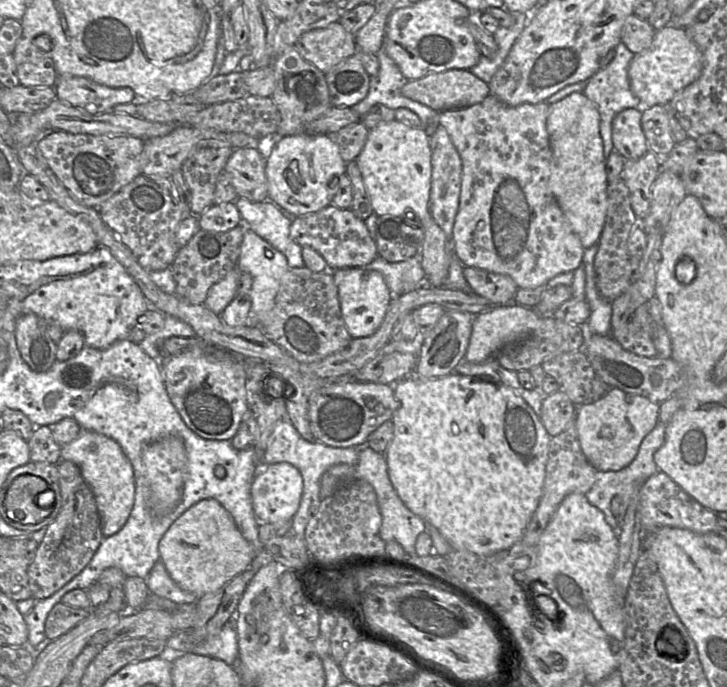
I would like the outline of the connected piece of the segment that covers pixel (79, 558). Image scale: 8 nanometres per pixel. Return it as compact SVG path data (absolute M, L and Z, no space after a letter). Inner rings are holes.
M71 461L57 463L61 508L56 518L46 527L43 540L38 544L35 556L27 569L32 598L47 598L78 575L89 563L104 538L101 519L94 494Z

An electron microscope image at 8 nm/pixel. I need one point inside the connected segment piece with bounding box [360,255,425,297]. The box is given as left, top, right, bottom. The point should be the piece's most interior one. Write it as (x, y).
(402, 277)

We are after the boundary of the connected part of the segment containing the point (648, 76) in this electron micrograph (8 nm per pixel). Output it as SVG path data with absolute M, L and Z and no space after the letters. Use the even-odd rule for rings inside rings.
M665 26L655 31L651 46L636 54L630 62L628 76L633 94L640 100L642 107L667 105L683 88L699 78L702 72L702 55L696 44L689 38L684 28Z

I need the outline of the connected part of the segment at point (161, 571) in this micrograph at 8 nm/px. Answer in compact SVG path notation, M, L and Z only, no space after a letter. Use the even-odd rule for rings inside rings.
M158 559L146 578L150 593L166 598L178 604L195 603L197 596L182 590L169 576L163 562Z

